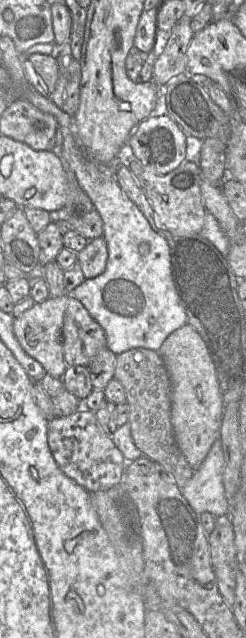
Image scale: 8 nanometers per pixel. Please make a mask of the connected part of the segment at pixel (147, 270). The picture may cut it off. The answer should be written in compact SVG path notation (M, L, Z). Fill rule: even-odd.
M34 88L16 91L18 99L26 100L40 111L55 117L62 129L63 144L57 148L59 156L74 172L80 187L88 195L103 221L103 238L107 244L108 259L104 272L97 277L85 279L70 292L69 297L80 301L90 316L102 327L106 336L106 347L115 355L135 348L158 351L165 339L175 330L187 324L187 316L173 285L170 248L166 239L156 233L140 209L120 188L115 176L104 163L97 163L87 158L78 147L72 133L73 117L58 108L49 98L38 93ZM149 244L149 252L141 254L139 246Z

